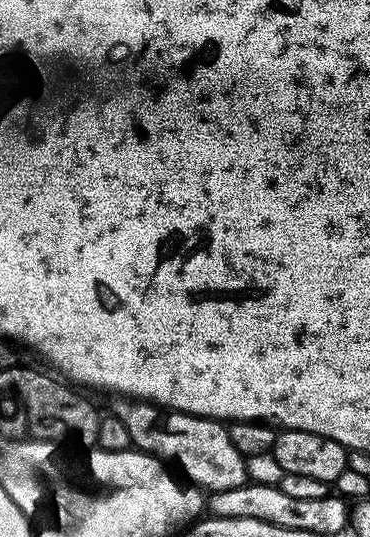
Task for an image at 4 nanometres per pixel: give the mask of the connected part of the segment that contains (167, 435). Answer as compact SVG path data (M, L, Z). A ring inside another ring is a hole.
M117 397L114 400L111 414L123 421L127 433L131 433L131 441L136 450L156 455L162 461L174 459L181 466L180 474L190 484L209 493L245 486L247 459L239 453L239 449L235 449L235 445L231 445L229 429L224 422L166 410L155 403L132 397Z

